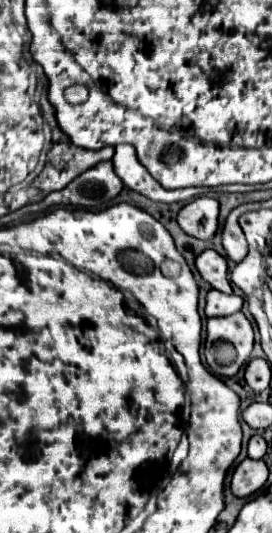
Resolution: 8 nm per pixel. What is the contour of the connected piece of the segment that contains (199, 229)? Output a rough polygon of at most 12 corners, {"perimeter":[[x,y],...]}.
{"perimeter":[[200,196],[178,212],[178,226],[208,240],[218,230],[218,200]]}

